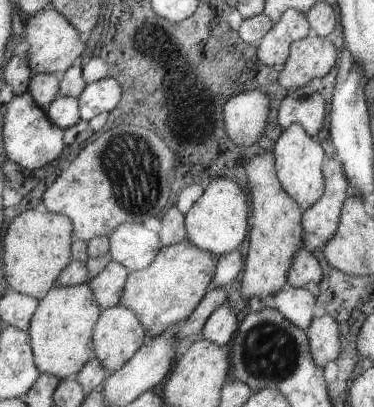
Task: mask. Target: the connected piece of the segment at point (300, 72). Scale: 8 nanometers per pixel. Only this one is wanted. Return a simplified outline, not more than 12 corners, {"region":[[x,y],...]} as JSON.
{"region":[[314,34],[290,46],[278,72],[284,90],[324,78],[336,48]]}

